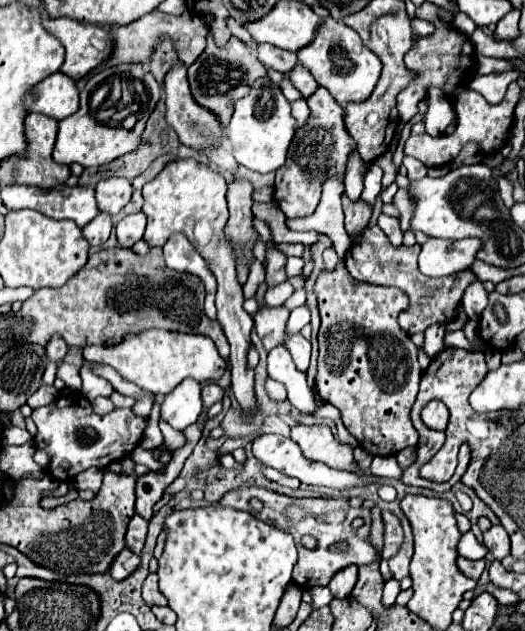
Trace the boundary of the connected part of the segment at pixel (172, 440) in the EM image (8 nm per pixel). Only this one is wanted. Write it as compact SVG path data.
M161 417L159 420L159 428L164 437L164 444L170 449L178 449L186 443L186 438L182 432L174 430Z

